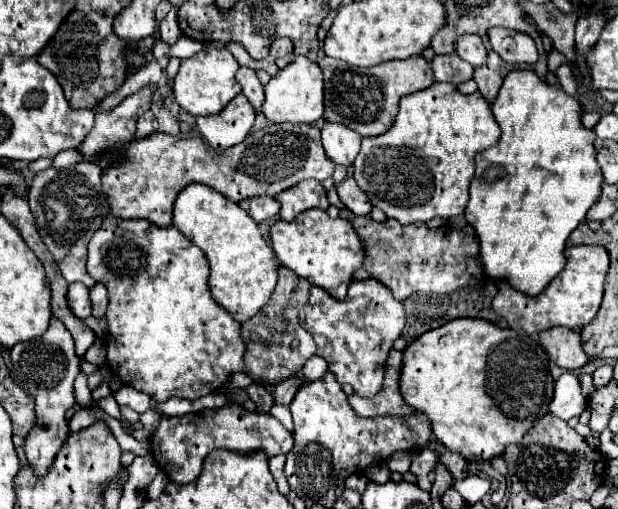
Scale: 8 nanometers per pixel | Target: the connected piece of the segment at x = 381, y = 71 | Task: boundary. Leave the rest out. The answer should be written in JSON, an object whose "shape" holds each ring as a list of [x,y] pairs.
{"shape":[[[323,56],[317,64],[325,76],[325,120],[341,122],[361,136],[379,136],[387,132],[399,112],[399,98],[425,90],[435,82],[431,64],[423,56],[383,62],[371,68],[349,66],[329,56]]]}

